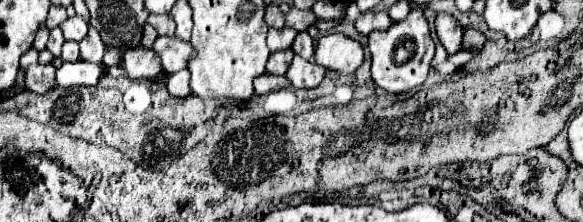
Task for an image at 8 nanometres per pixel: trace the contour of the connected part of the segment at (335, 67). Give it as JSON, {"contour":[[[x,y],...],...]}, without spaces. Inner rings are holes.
{"contour":[[[332,33],[318,39],[316,47],[318,65],[338,73],[352,73],[362,65],[362,61],[364,61],[364,49],[360,41],[342,33]]]}

